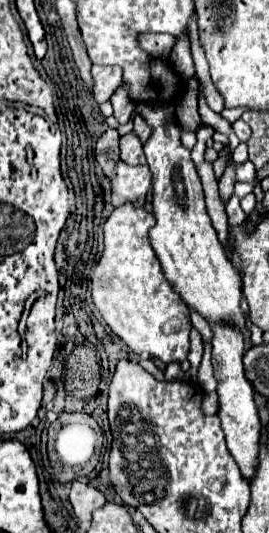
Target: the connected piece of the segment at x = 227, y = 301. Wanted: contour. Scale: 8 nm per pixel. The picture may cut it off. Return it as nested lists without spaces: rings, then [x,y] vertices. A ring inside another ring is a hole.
[[[137,104],[141,116],[153,128],[151,138],[145,144],[147,164],[153,176],[153,214],[157,224],[149,230],[151,244],[163,264],[167,280],[187,306],[203,314],[209,322],[231,322],[245,334],[245,350],[251,348],[249,332],[245,328],[245,316],[239,308],[241,280],[233,264],[225,256],[223,246],[217,240],[217,232],[211,226],[201,180],[191,160],[191,152],[183,148],[179,134],[181,128],[173,120],[173,106],[169,104]]]

